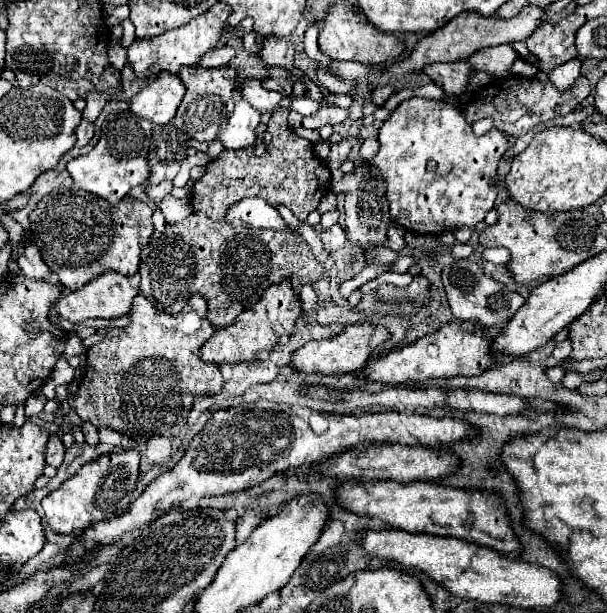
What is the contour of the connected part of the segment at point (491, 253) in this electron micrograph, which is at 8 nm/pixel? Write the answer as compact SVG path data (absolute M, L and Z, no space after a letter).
M485 248L481 256L483 256L483 260L499 264L499 266L503 266L509 260L509 252L505 248Z

